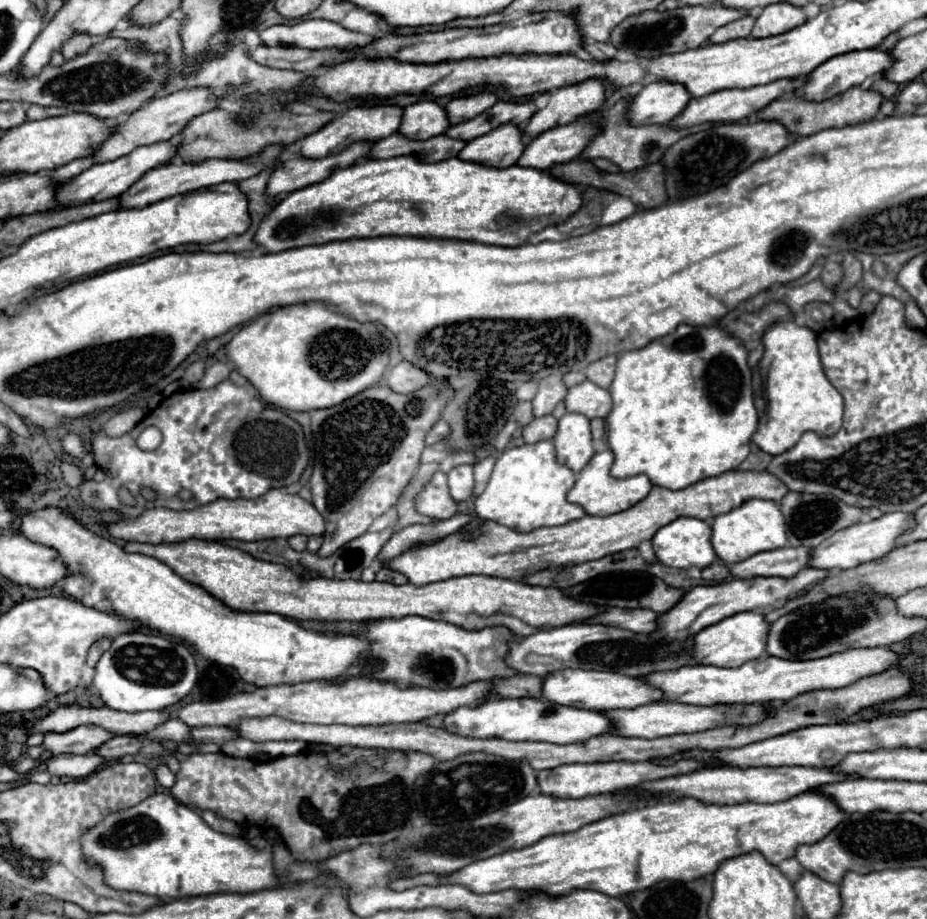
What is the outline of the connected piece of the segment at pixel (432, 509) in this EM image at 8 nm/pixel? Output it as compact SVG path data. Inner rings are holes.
M434 473L430 483L416 497L416 509L418 513L428 515L432 519L450 519L458 513L458 503L452 499L448 491L446 473Z

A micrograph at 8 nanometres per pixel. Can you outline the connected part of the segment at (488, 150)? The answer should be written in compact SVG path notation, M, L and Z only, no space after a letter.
M506 123L488 135L470 141L458 157L470 163L482 163L488 167L510 167L524 151L524 135L518 125Z

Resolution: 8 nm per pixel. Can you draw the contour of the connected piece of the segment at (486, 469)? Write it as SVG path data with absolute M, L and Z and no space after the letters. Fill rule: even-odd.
M490 455L490 457L486 457L486 459L482 459L482 461L478 461L478 463L474 465L474 477L476 477L474 497L478 497L478 495L484 491L488 479L490 479L492 467L494 467L494 459L496 459L496 455Z

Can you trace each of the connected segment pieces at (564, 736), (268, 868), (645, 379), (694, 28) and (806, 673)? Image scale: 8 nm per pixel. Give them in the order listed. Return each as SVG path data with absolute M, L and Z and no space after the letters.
M488 697L476 707L458 707L444 715L444 729L462 737L480 739L506 739L506 741L546 741L546 743L580 743L596 735L604 735L612 729L612 723L604 713L586 711L576 707L562 707L546 699L522 697L522 699L498 699Z
M154 793L134 807L112 811L100 823L90 827L90 831L84 831L82 857L90 863L90 867L102 869L104 883L108 887L118 891L138 891L160 899L182 899L214 893L252 893L280 887L274 875L270 851L256 851L242 837L230 837L214 831L194 809L176 803L176 799L166 793Z
M680 325L672 335L666 335L662 339L654 339L650 341L646 347L642 349L634 349L634 351L626 351L624 355L618 357L618 365L616 365L616 377L612 381L610 387L610 395L614 401L614 407L610 411L610 415L606 417L608 423L608 443L610 449L614 451L614 465L612 465L612 475L618 479L624 477L634 477L634 475L648 475L648 479L652 481L652 485L660 485L666 489L684 489L700 479L706 477L716 477L722 475L726 471L738 469L738 465L748 457L750 453L750 437L752 433L758 429L758 413L754 407L754 397L752 397L752 371L748 367L748 351L742 345L742 341L738 337L732 337L728 331L722 331L722 327L718 325L710 325L710 327L690 327L690 325Z
M696 5L696 7L678 7L672 11L642 11L636 15L626 17L610 35L610 43L616 49L622 49L626 53L632 53L636 57L658 57L664 53L680 53L688 49L700 47L704 41L710 39L710 35L730 23L746 15L746 11L740 9L730 9L722 5Z
M884 647L874 649L848 649L844 653L828 655L814 661L786 661L772 655L762 655L758 659L746 661L736 669L712 667L712 665L694 665L680 667L678 671L658 671L658 675L638 677L650 687L662 691L662 701L678 701L686 705L744 705L744 703L770 703L776 699L788 701L800 693L816 689L840 689L862 677L876 675L898 663L896 653Z

